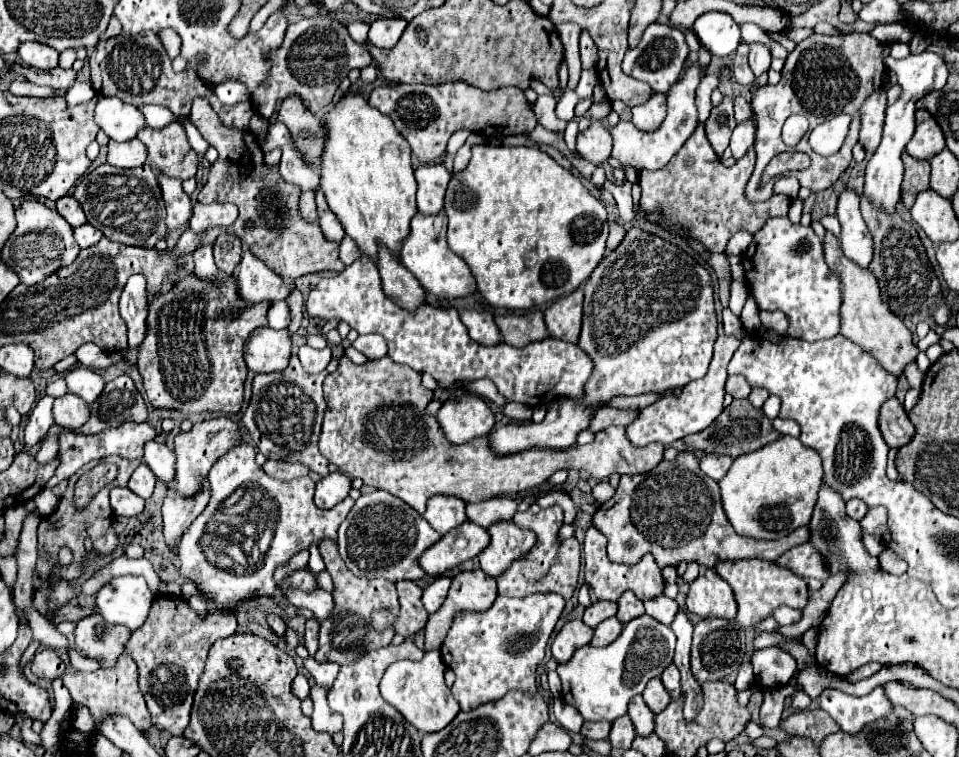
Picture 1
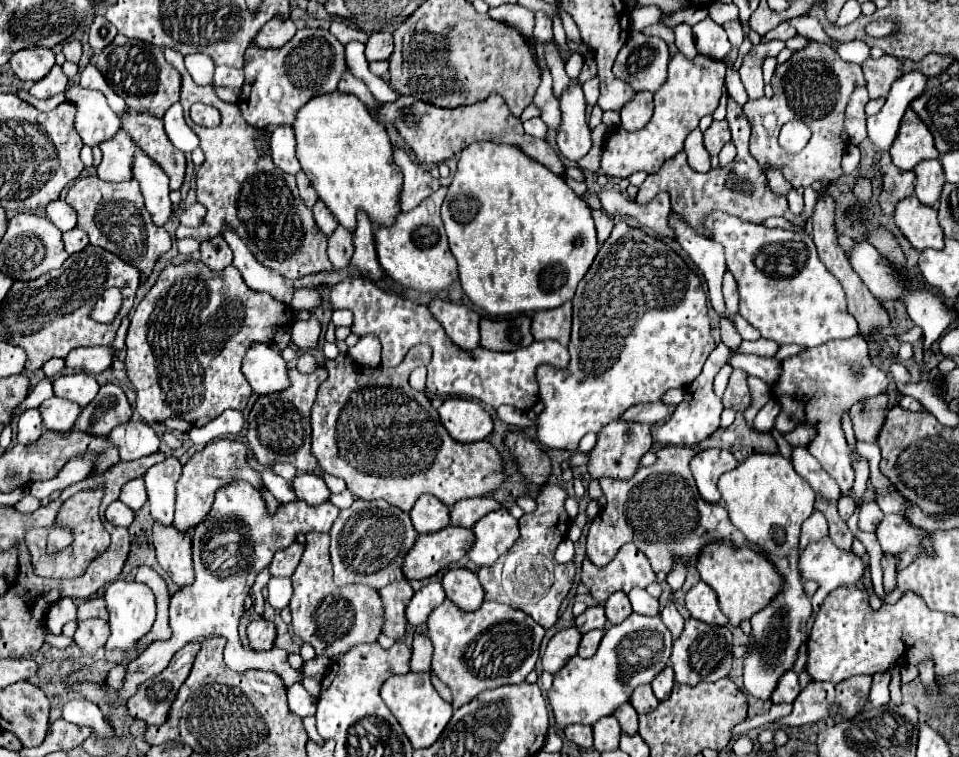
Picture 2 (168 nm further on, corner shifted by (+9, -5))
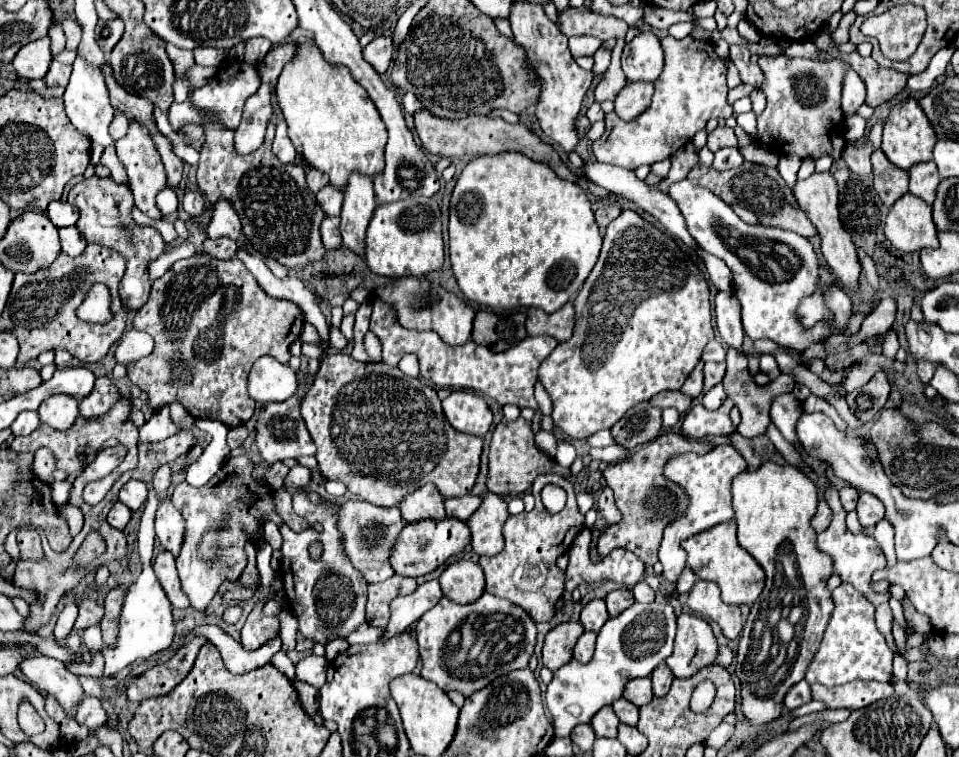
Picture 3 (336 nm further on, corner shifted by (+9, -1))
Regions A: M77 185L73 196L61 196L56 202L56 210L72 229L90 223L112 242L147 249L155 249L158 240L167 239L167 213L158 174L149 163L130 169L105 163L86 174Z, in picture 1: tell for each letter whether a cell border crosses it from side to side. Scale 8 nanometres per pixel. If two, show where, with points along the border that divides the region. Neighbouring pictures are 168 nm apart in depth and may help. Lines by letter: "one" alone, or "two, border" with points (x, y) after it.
A: two, border (73, 195), (81, 205), (87, 222)

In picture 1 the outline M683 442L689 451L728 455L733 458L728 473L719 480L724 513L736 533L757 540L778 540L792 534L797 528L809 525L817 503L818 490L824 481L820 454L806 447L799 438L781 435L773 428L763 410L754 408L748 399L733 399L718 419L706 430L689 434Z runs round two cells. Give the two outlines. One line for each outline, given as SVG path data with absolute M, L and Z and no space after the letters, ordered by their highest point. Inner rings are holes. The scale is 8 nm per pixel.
M733 399L706 430L689 434L684 437L683 442L689 451L700 450L703 453L728 455L735 459L749 452L760 450L780 437L781 434L773 428L772 421L765 416L763 410L754 408L748 399Z
M781 435L780 439L760 450L733 459L728 473L719 480L719 486L724 513L739 536L778 540L801 526L809 525L822 481L824 477L820 454L814 448L804 446L799 438Z

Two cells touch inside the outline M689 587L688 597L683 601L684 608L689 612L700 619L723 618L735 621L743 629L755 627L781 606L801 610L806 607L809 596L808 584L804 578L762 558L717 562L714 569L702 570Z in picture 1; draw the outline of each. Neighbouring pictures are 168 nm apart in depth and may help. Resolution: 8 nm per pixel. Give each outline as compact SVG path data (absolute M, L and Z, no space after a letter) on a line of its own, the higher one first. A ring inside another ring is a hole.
M762 558L723 560L723 562L717 562L714 569L728 582L734 592L737 604L735 622L743 629L749 626L755 627L759 622L770 617L775 608L785 606L801 610L806 607L808 602L807 581L791 570L777 566L775 562L766 561Z
M713 568L702 570L698 578L690 583L684 608L700 619L723 618L735 621L737 604L728 582Z

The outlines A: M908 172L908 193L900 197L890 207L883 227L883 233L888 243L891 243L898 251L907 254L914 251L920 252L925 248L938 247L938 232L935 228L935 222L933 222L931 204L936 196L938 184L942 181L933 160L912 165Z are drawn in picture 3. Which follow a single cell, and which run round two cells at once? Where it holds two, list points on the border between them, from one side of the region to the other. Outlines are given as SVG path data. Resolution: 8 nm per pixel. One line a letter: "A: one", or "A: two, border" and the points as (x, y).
A: two, border (908, 193), (914, 194), (930, 206)

